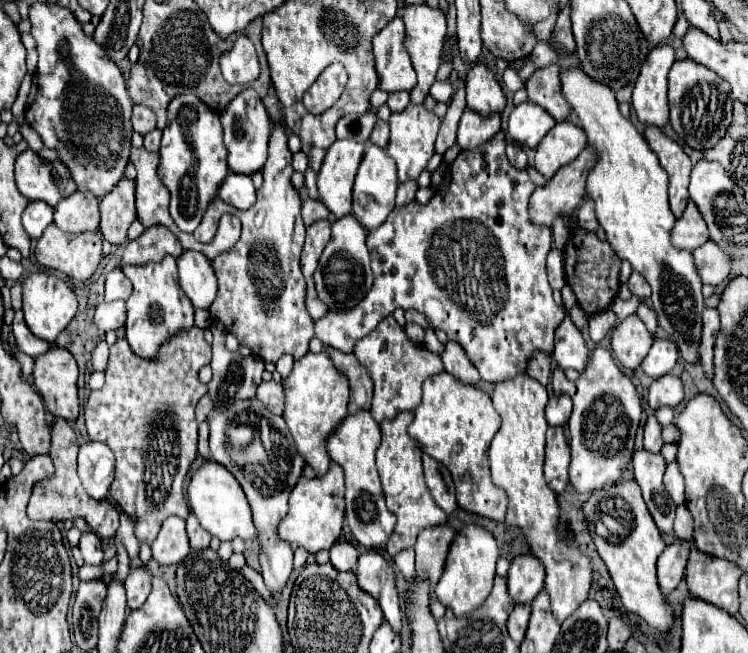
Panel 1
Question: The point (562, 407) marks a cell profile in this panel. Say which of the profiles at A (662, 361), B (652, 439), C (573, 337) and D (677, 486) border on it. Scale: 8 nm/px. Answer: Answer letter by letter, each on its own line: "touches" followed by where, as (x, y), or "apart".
A: apart
B: apart
C: apart
D: apart

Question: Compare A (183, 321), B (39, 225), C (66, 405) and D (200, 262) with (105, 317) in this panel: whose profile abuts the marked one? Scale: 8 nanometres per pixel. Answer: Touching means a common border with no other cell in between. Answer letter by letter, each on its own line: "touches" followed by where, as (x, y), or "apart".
A: touches (126, 314)
B: apart
C: apart
D: apart

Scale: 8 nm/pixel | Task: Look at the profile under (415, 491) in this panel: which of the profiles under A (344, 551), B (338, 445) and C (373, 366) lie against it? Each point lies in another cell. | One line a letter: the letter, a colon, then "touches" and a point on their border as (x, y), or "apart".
A: apart
B: touches (381, 487)
C: touches (397, 416)

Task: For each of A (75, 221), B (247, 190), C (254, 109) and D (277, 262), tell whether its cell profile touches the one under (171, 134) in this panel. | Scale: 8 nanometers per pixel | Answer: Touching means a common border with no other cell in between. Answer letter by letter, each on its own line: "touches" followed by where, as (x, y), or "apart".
A: apart
B: touches (220, 183)
C: touches (224, 143)
D: touches (203, 214)

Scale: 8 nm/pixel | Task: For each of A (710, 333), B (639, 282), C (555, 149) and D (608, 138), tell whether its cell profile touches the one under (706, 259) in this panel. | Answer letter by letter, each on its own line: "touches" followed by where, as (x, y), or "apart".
A: apart
B: apart
C: apart
D: touches (695, 268)

